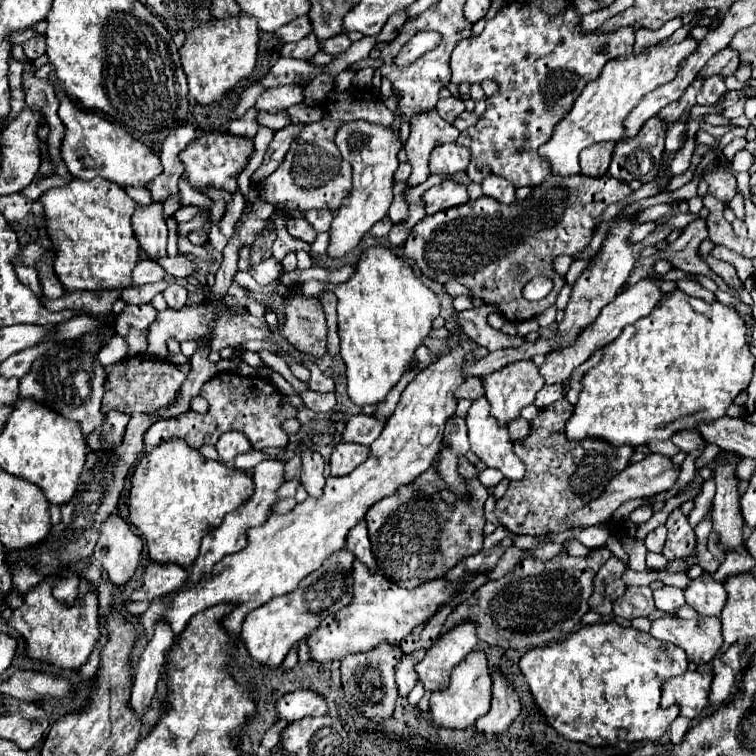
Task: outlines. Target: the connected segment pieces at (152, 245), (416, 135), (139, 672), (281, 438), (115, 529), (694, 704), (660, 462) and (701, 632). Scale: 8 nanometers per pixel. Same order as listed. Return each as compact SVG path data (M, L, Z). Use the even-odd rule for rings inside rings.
M161 204L137 206L133 214L133 232L139 248L151 260L167 256L167 224Z
M435 110L425 114L425 118L415 118L411 122L411 136L405 144L409 164L413 166L411 176L407 178L407 186L423 184L429 178L429 154L435 146L445 142L455 142L459 138L459 130L445 122Z
M159 622L155 626L155 636L143 650L137 666L135 666L135 676L133 676L133 688L131 688L131 702L129 708L137 714L143 716L153 700L159 672L165 662L165 654L173 646L175 636L171 628L165 622Z
M219 372L205 382L201 396L209 402L209 410L205 414L189 410L177 418L157 420L145 434L145 448L153 450L167 440L181 438L197 450L205 444L215 446L219 436L231 430L243 432L255 450L263 450L267 446L287 446L289 436L281 430L281 422L285 418L297 418L297 408L291 406L269 380L261 376L243 378L237 372Z
M113 512L101 524L93 558L107 570L113 584L123 586L139 566L143 542L145 538L139 536L133 526L119 516L119 512Z
M687 670L679 678L663 684L663 704L677 704L681 708L681 716L693 720L707 708L707 694L711 688L713 674L711 672L691 672Z
M649 454L645 460L641 462L635 462L635 464L629 464L627 470L619 472L613 482L607 486L607 490L595 498L591 504L587 504L583 510L577 510L575 514L571 514L571 518L567 518L567 524L569 526L595 526L599 522L605 522L611 518L611 514L627 500L633 500L633 498L647 498L647 496L653 496L653 494L659 494L659 492L667 492L671 490L677 480L679 480L679 474L681 474L681 468L673 464L673 460L669 456L663 456L663 454Z
M663 616L653 620L649 634L657 640L671 642L687 652L687 658L695 664L713 660L713 656L723 646L721 620L719 618L699 618L683 620L677 616Z

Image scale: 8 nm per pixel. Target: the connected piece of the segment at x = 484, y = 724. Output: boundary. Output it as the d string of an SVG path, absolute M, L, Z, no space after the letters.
M495 674L493 676L493 698L491 698L491 710L487 712L487 716L481 718L481 722L477 724L481 728L481 732L487 738L493 738L497 734L503 734L509 730L509 726L513 724L513 720L521 714L521 702L519 696L515 694L515 690L511 688L511 684Z

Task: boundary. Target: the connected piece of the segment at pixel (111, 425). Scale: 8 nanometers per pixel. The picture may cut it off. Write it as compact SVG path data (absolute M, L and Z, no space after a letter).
M111 412L103 426L99 426L99 430L95 430L95 434L87 436L87 444L93 450L113 450L115 446L121 444L123 440L123 430L129 422L127 414L119 414L119 412Z

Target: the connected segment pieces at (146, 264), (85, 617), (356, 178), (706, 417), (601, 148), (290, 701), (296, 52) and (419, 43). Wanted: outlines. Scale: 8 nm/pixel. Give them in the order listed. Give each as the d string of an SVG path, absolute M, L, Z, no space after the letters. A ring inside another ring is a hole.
M139 260L137 266L133 268L133 286L159 282L159 280L163 280L163 276L165 276L165 270L157 262Z
M47 578L23 594L23 604L11 612L7 622L27 640L27 654L31 658L45 660L61 668L79 668L87 662L95 642L99 640L97 586L91 582L87 594L77 598L73 604L65 604L51 594L55 582L55 578Z
M349 122L339 128L335 136L335 144L341 150L341 156L349 160L353 166L353 190L351 196L347 196L341 202L341 208L337 210L333 224L331 224L331 240L327 254L331 258L341 258L347 252L351 252L361 238L371 230L373 224L383 220L389 212L389 206L393 202L393 172L397 170L397 152L401 148L399 136L393 134L389 128L383 126L371 126L369 122ZM371 166L369 176L363 176L363 170Z
M681 290L665 294L663 302L659 302L647 318L623 328L623 334L605 346L601 362L585 372L581 378L583 390L579 394L579 402L565 426L567 440L581 442L585 438L597 438L611 446L629 444L633 448L641 448L651 440L671 440L685 428L695 430L703 422L723 418L735 396L751 382L755 356L749 352L745 332L745 322L737 312L717 300L707 304Z
M601 142L599 146L589 146L587 150L583 150L583 154L579 158L581 174L585 174L589 178L603 176L609 168L613 146L615 146L615 142Z
M295 690L291 694L285 694L277 702L277 712L279 712L279 718L291 724L305 716L325 716L327 704L319 694L311 690Z
M309 34L307 38L285 44L281 48L281 56L287 56L287 58L313 58L317 52L319 52L319 40L315 38L315 34Z
M423 30L423 32L417 32L403 48L401 52L395 56L395 66L399 68L405 68L409 64L413 64L415 60L419 60L425 52L433 50L437 44L443 42L443 36L439 32L429 32L429 30Z

